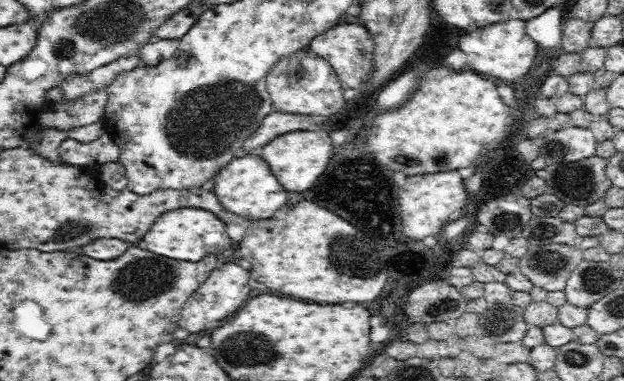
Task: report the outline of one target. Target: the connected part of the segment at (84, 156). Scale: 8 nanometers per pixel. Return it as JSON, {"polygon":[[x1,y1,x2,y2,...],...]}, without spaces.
{"polygon":[[106,133,86,143,68,137,60,143,57,151,62,163,80,167,114,162,119,158,118,145]]}

